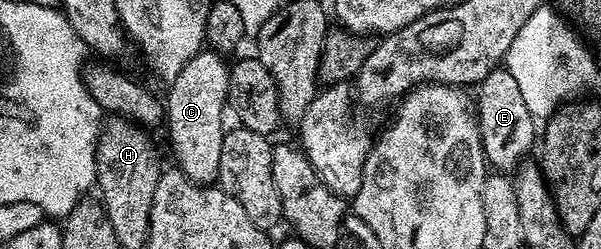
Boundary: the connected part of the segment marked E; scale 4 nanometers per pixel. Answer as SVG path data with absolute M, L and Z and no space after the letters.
M505 67L494 69L476 87L476 116L486 164L491 170L510 175L527 160L530 148L536 145L536 118L524 104L520 86Z

